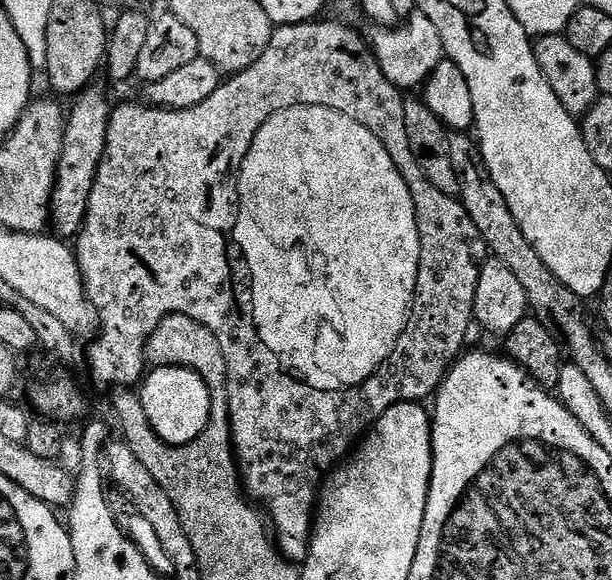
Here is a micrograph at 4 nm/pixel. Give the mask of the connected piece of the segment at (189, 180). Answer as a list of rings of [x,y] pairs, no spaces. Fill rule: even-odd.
[[[310,20],[300,22],[297,26],[277,26],[269,41],[269,47],[263,52],[263,56],[259,56],[259,60],[255,64],[248,66],[247,69],[241,70],[238,74],[232,75],[228,80],[222,81],[221,87],[210,98],[203,100],[203,104],[199,104],[195,108],[162,110],[148,104],[121,106],[118,110],[116,107],[109,116],[107,146],[103,152],[103,160],[97,169],[95,184],[91,188],[91,196],[89,197],[87,212],[85,213],[85,223],[81,225],[81,233],[75,239],[77,267],[81,270],[81,279],[85,281],[85,295],[89,297],[90,304],[97,309],[97,321],[99,323],[99,333],[95,338],[97,343],[90,350],[89,348],[87,350],[87,362],[93,365],[94,380],[102,382],[105,386],[117,386],[113,388],[136,387],[142,381],[143,375],[147,370],[145,345],[149,343],[149,338],[155,332],[157,325],[167,315],[187,314],[190,318],[196,318],[198,322],[204,322],[205,327],[219,340],[219,344],[223,348],[225,363],[227,364],[229,423],[231,424],[231,432],[233,433],[235,466],[239,471],[243,490],[254,503],[260,504],[262,507],[269,506],[270,511],[268,510],[268,513],[271,515],[271,526],[275,531],[275,545],[280,550],[282,558],[286,558],[287,561],[294,564],[304,563],[305,559],[309,557],[309,543],[312,539],[313,527],[315,525],[315,507],[319,501],[319,491],[330,471],[358,445],[362,435],[376,424],[379,416],[383,416],[383,412],[387,412],[387,408],[391,408],[400,402],[424,403],[426,401],[425,398],[432,399],[442,382],[445,381],[445,377],[448,376],[449,369],[461,357],[463,351],[466,349],[465,337],[469,334],[469,325],[472,327],[475,322],[473,305],[475,304],[475,292],[479,288],[479,272],[487,260],[483,236],[479,236],[479,228],[475,228],[471,216],[467,216],[467,212],[461,206],[460,201],[457,198],[449,198],[446,194],[441,194],[439,188],[435,188],[423,176],[423,172],[415,160],[415,152],[411,152],[411,144],[407,140],[407,128],[403,121],[405,98],[402,91],[398,90],[395,84],[391,84],[391,80],[387,80],[387,76],[383,76],[383,68],[379,64],[377,55],[373,52],[372,45],[366,39],[364,42],[351,27],[344,26],[341,22],[321,21]],[[292,106],[331,108],[335,112],[343,112],[347,116],[351,116],[351,120],[363,124],[363,128],[370,130],[384,144],[391,156],[391,160],[395,164],[395,168],[399,168],[399,172],[405,177],[406,182],[412,184],[411,189],[413,191],[413,199],[415,200],[415,208],[417,209],[417,227],[419,228],[419,236],[421,237],[421,259],[419,260],[417,290],[413,293],[411,324],[406,325],[405,330],[399,336],[397,346],[391,352],[389,359],[363,384],[350,386],[347,390],[311,389],[306,382],[300,381],[296,377],[286,373],[281,363],[278,362],[277,357],[267,347],[262,346],[261,340],[257,336],[257,325],[253,323],[253,302],[227,302],[229,300],[229,290],[227,290],[229,288],[227,286],[227,259],[229,258],[223,258],[223,256],[231,256],[231,254],[223,254],[223,250],[181,250],[183,246],[179,246],[179,244],[211,244],[211,236],[189,236],[189,232],[191,230],[207,230],[207,228],[211,228],[207,224],[219,224],[219,222],[211,222],[211,220],[221,220],[219,214],[223,214],[223,212],[211,210],[211,206],[213,204],[219,204],[219,206],[225,204],[223,202],[223,194],[225,194],[223,188],[227,184],[221,184],[221,172],[223,174],[227,174],[229,170],[239,172],[241,164],[245,160],[251,144],[259,132],[259,128],[263,128],[263,124],[267,120],[271,120],[271,116],[275,116],[284,110],[289,110]]]

